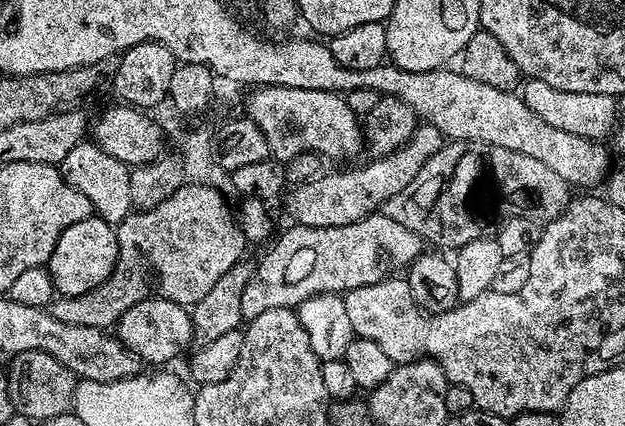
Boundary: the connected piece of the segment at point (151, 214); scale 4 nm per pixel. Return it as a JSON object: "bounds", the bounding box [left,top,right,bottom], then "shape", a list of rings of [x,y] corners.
{"bounds":[47,182,247,330],"shape":[[[186,182],[159,206],[130,211],[116,230],[119,254],[115,270],[87,294],[57,296],[47,310],[59,322],[109,330],[131,306],[139,306],[144,300],[170,300],[192,306],[209,293],[231,266],[242,263],[241,255],[247,249],[234,209],[231,204],[229,208],[220,190],[209,184]]]}

